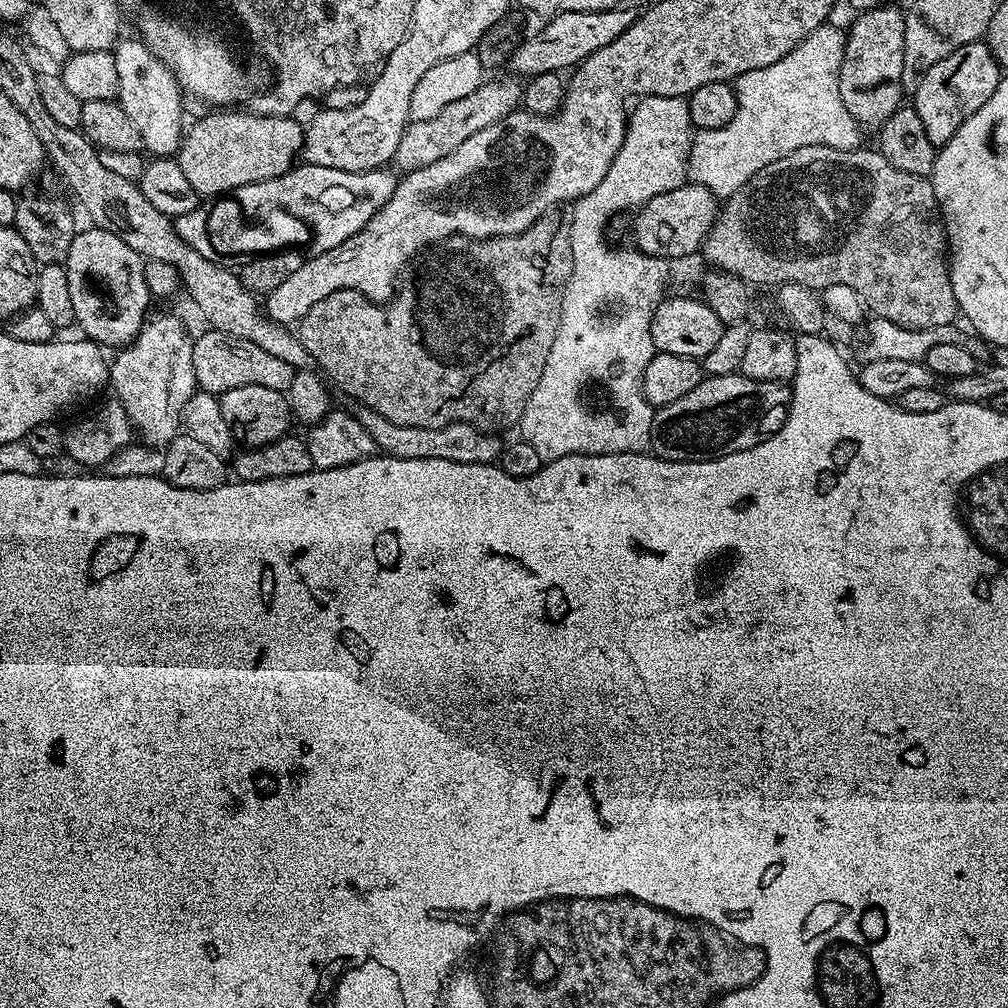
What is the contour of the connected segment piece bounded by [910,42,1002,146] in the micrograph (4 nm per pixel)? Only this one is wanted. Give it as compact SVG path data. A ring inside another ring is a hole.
M984 42L958 46L954 54L930 66L930 70L926 70L926 74L918 82L910 100L918 118L922 118L926 138L930 138L930 142L937 146L950 142L958 126L962 126L962 122L966 122L966 118L970 118L974 110L982 110L982 106L986 106L990 94L998 90L1001 75L1000 63L996 61L994 54Z

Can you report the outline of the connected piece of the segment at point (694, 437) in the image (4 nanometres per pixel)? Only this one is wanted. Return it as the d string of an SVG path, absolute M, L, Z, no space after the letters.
M743 374L708 376L690 394L652 414L651 451L662 460L713 460L770 438L786 422L792 389L783 380L755 380Z

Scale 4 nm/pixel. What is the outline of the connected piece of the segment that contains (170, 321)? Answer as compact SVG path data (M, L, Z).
M160 316L157 320L149 319L131 344L124 345L115 353L116 361L111 361L110 388L116 391L113 392L115 399L119 400L120 405L126 410L133 429L145 445L167 446L181 431L186 402L198 391L194 378L192 341L193 337L188 336L187 326L178 317Z

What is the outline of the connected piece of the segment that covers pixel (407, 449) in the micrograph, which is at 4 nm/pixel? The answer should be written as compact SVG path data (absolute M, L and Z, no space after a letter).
M360 406L354 415L360 419L362 426L370 430L370 438L374 438L377 449L381 453L398 458L446 458L450 462L466 462L467 464L491 464L499 461L502 440L499 435L484 432L469 424L447 424L441 428L419 428L418 426L398 426L382 414L372 412Z

